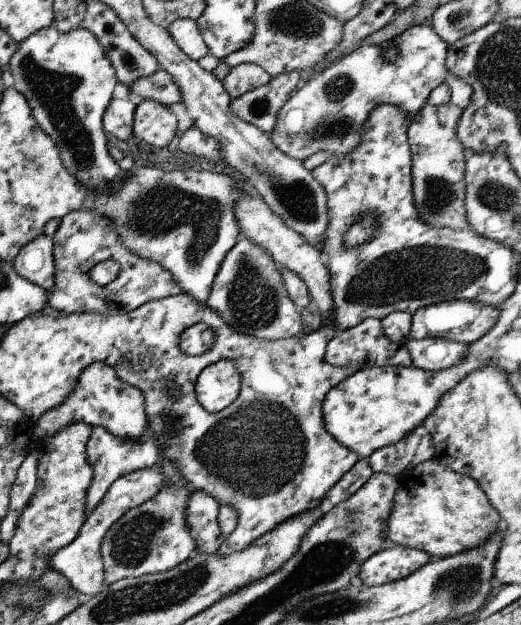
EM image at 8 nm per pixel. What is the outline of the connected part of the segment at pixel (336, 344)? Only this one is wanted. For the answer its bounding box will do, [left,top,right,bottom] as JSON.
[324,318,411,371]

